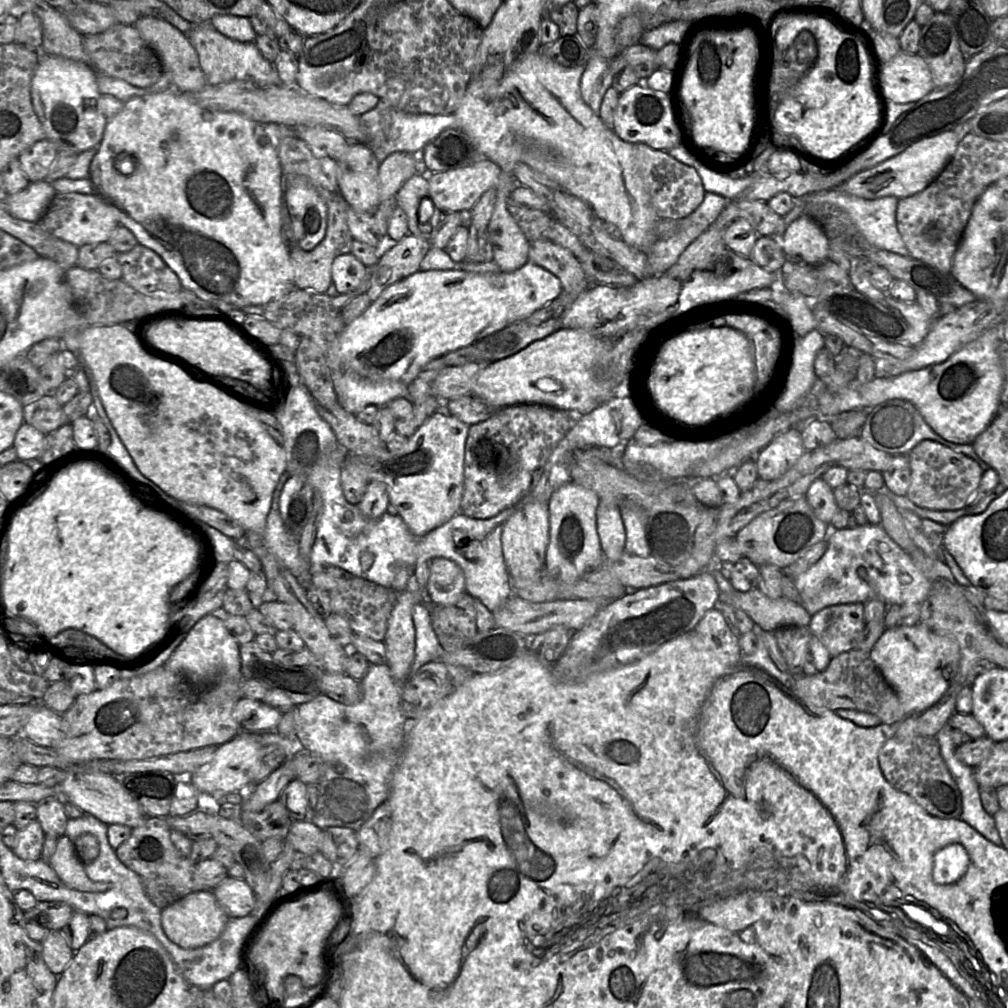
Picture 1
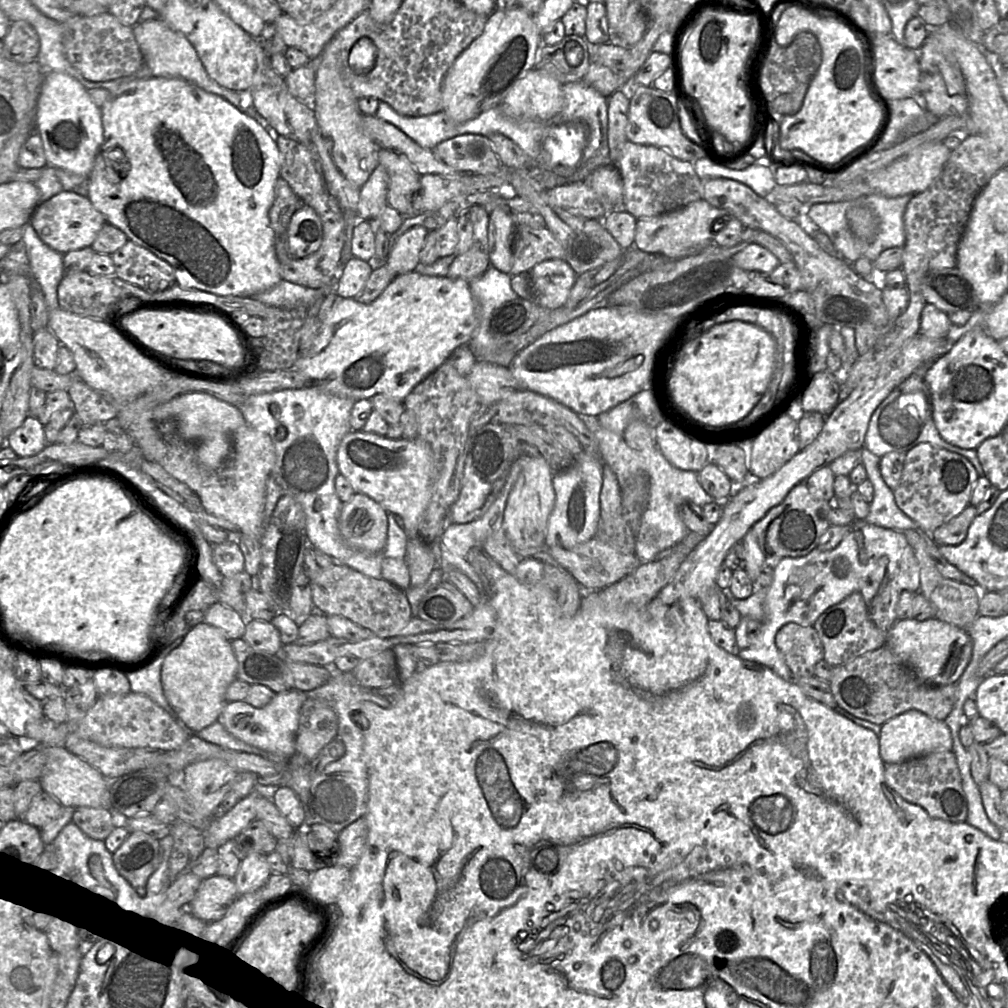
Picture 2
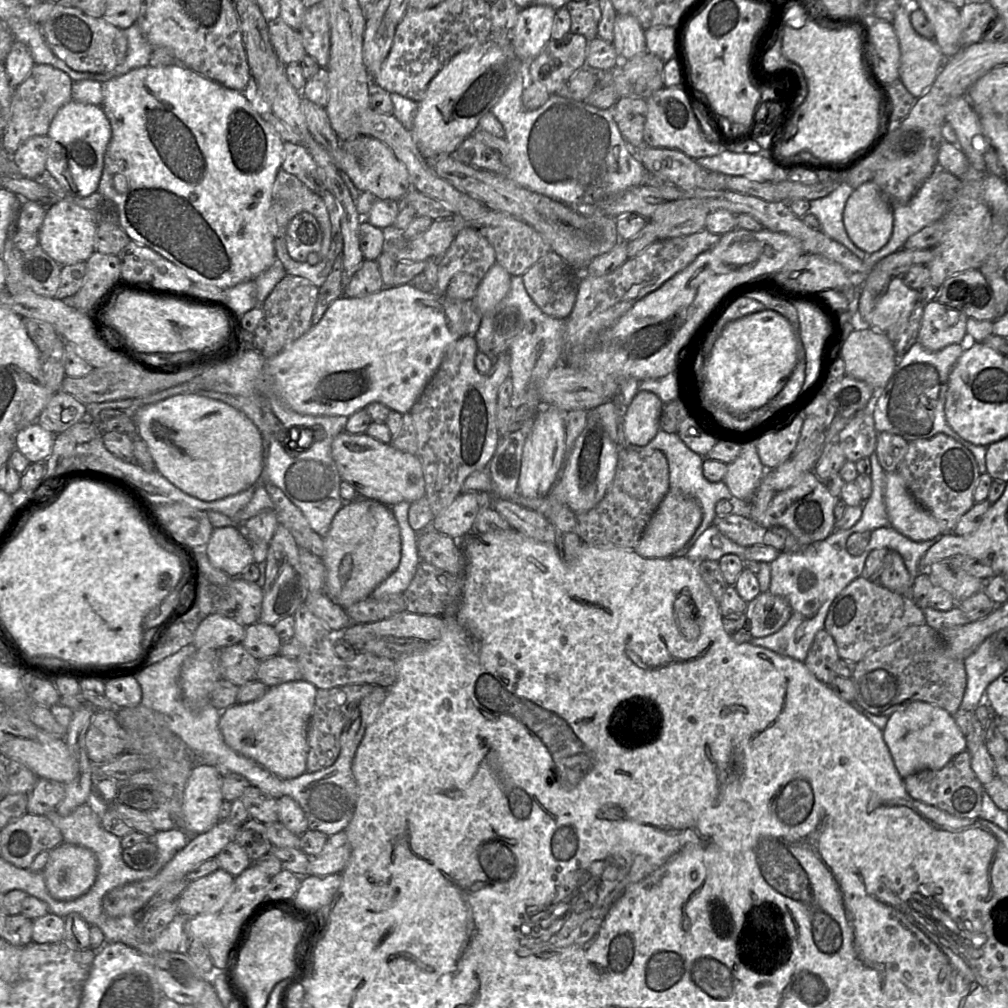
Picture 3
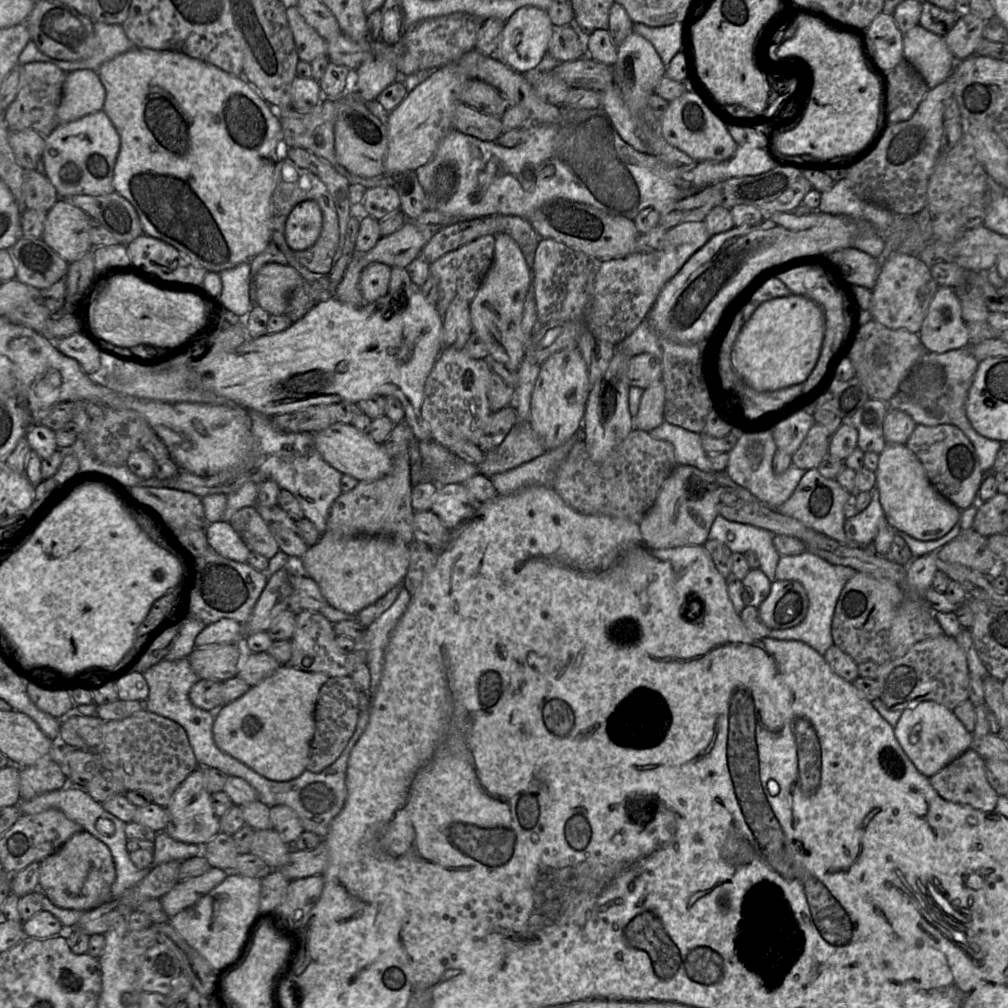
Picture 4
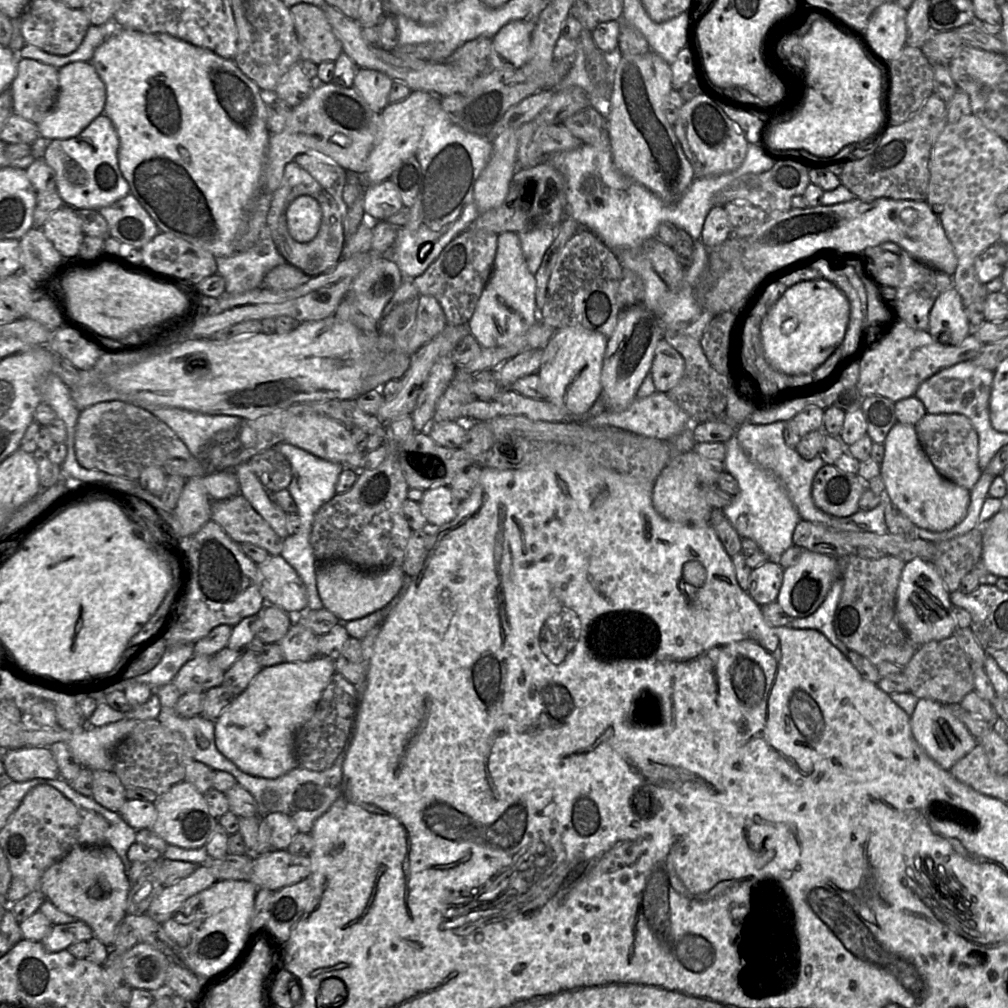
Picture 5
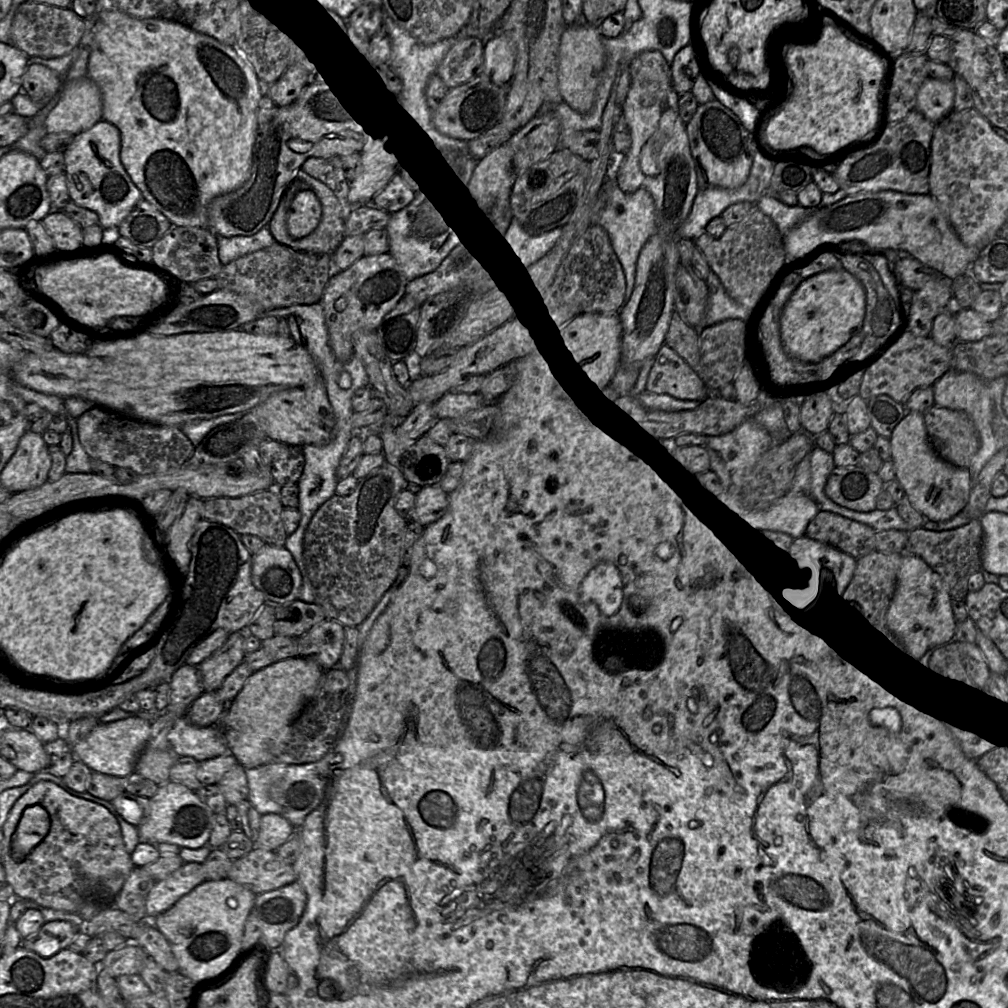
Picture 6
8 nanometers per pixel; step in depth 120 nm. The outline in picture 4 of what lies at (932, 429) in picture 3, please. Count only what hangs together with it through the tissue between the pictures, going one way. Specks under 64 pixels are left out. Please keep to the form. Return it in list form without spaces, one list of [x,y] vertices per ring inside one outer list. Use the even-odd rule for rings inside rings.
[[[968,347],[936,354],[926,352],[907,371],[895,395],[886,402],[888,409],[901,410],[917,425],[937,426],[949,424],[959,428],[972,443],[981,471],[992,470],[996,455],[1002,443],[985,438],[971,426],[966,415],[966,401],[979,361]]]

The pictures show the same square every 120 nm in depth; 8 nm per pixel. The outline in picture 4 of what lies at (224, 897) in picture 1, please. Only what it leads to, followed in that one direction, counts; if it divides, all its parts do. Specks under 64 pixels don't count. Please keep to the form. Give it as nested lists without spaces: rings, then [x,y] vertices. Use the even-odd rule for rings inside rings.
[[[211,867],[201,876],[178,882],[172,890],[160,898],[164,912],[169,917],[173,917],[187,907],[194,905],[204,895],[221,884],[228,873],[226,870]]]

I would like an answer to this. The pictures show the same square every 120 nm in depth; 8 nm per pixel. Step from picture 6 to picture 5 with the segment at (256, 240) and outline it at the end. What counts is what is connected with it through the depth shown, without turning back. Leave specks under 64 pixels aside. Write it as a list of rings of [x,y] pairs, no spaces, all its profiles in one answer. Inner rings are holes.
[[[264,234],[253,247],[229,257],[216,257],[217,273],[225,280],[225,293],[240,294],[261,286],[264,275],[272,268],[285,263],[273,240]]]

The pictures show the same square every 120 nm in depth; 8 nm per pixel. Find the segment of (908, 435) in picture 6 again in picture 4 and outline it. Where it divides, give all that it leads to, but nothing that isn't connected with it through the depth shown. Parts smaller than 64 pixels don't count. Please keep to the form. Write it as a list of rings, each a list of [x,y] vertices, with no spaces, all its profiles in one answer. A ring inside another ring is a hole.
[[[886,444],[879,453],[875,475],[884,517],[897,531],[920,541],[933,541],[946,535],[959,522],[961,511],[936,491],[923,465],[905,444]]]

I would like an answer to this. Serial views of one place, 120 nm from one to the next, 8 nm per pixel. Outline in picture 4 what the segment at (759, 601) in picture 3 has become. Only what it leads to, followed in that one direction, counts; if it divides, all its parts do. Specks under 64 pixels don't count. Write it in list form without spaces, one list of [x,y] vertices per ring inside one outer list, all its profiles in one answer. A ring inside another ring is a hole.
[[[776,580],[768,597],[757,607],[762,622],[771,630],[798,625],[805,618],[809,599],[798,581]]]

